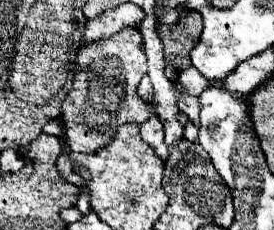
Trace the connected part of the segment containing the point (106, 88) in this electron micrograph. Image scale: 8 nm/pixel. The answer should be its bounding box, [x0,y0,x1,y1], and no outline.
[53,27,153,153]

